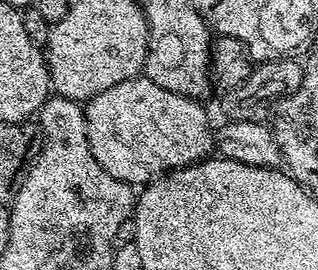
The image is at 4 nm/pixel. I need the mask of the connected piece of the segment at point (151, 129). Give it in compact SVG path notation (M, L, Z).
M144 74L118 82L83 105L90 150L109 174L129 186L144 186L161 174L184 170L191 160L202 159L212 148L208 116L198 101L174 94Z

